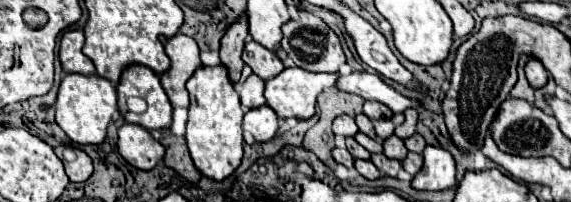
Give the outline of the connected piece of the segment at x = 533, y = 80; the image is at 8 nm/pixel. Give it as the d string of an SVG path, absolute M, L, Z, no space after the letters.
M529 57L527 65L525 65L525 75L527 75L531 87L535 87L535 89L539 89L547 83L547 71L543 69L543 63L537 61L535 57Z

